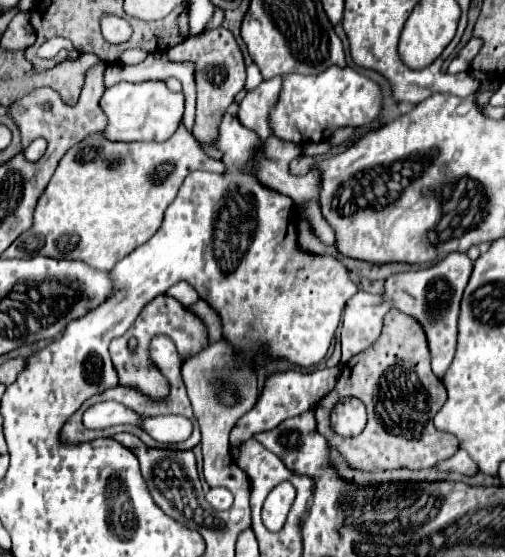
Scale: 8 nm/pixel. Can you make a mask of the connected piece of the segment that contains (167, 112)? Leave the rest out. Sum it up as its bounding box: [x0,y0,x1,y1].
[100,81,184,141]

